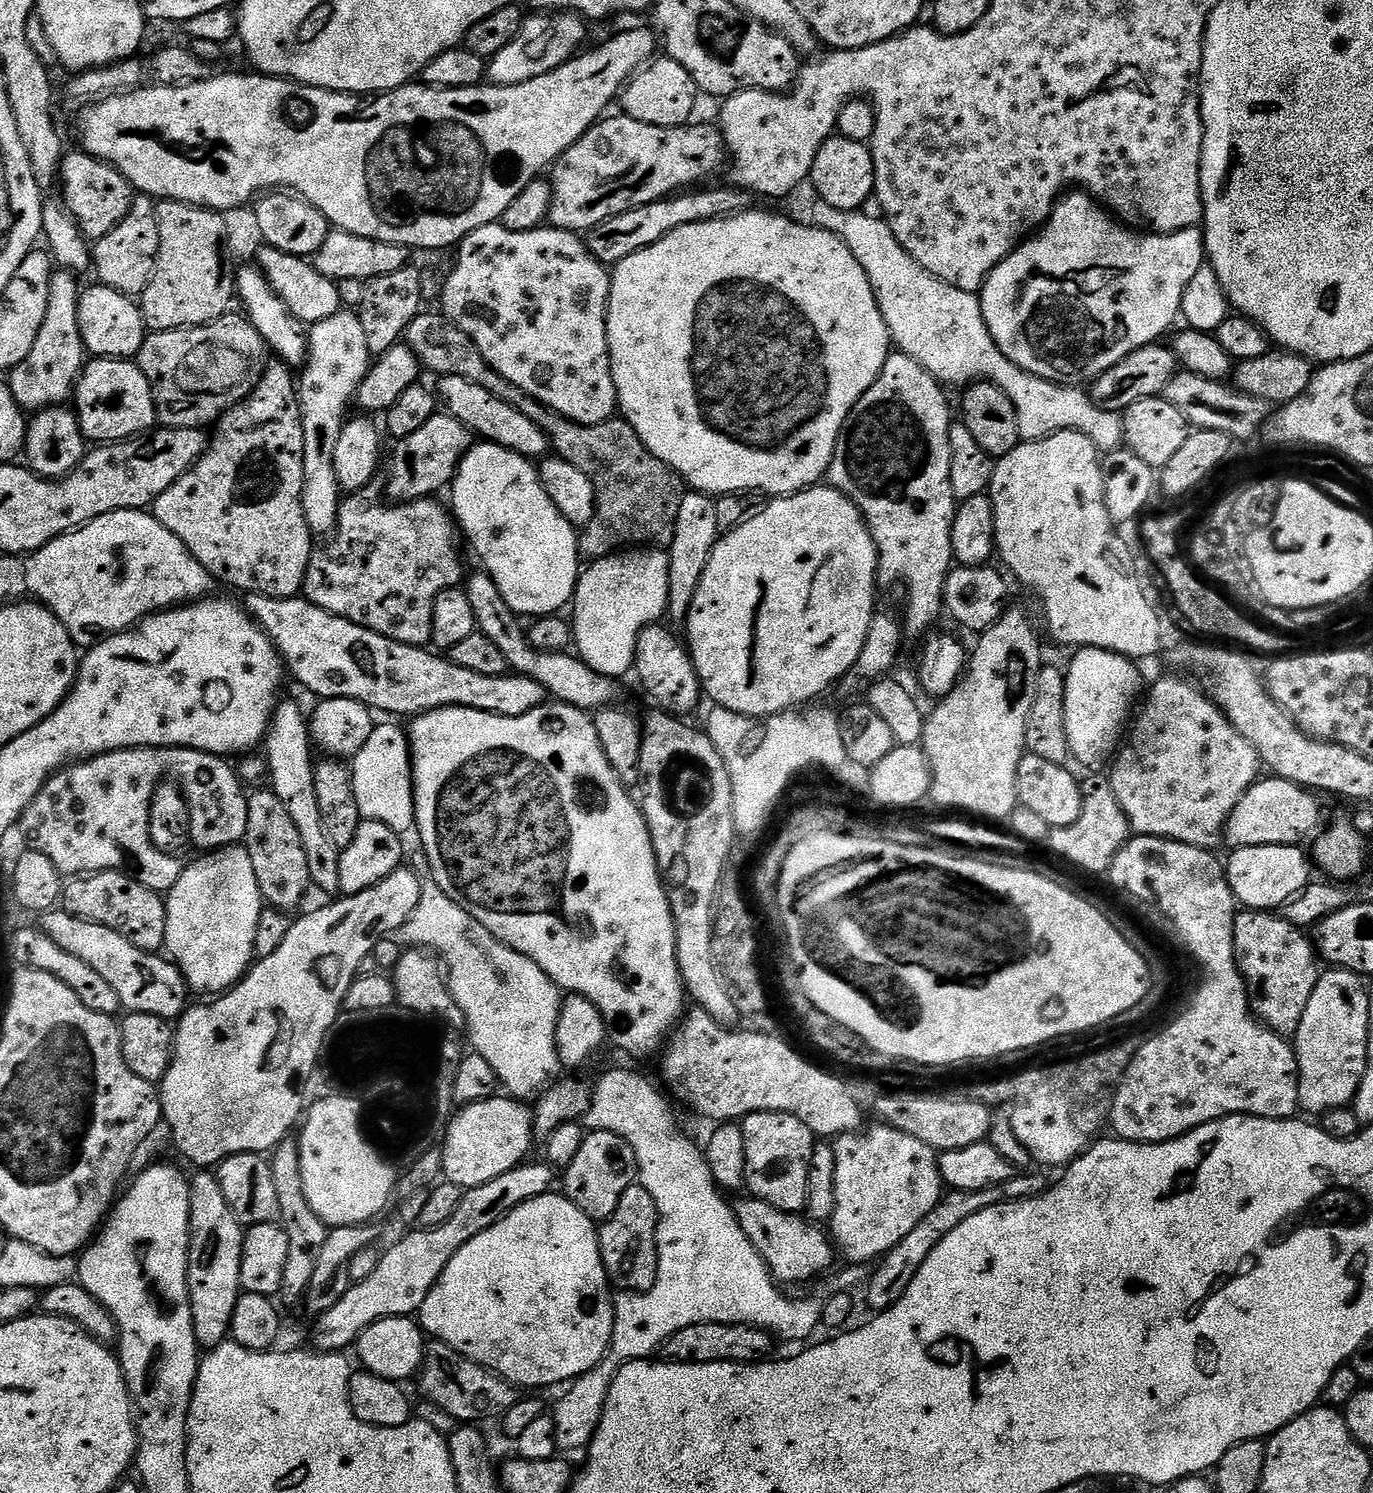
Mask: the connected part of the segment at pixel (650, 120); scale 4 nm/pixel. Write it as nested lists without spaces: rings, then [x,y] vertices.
[[[664,54],[645,64],[624,85],[618,97],[618,104],[624,107],[621,108],[623,115],[638,122],[646,122],[650,126],[682,128],[693,119],[692,111],[696,108],[696,96],[698,97],[698,89],[694,78],[690,78],[690,70],[686,70],[686,66],[674,62]]]

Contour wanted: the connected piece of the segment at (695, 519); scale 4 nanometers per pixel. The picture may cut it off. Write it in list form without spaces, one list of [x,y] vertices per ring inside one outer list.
[[[685,491],[682,506],[678,506],[678,526],[674,526],[674,542],[672,547],[667,549],[670,562],[670,598],[667,611],[669,617],[673,616],[680,622],[687,621],[694,594],[698,594],[698,582],[721,535],[715,499],[703,492]]]

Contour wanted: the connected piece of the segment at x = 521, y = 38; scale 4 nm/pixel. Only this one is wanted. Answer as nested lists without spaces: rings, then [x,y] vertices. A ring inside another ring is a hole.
[[[567,10],[529,15],[514,42],[510,42],[510,46],[502,46],[502,50],[487,61],[487,79],[494,84],[521,84],[542,78],[542,74],[550,74],[550,70],[562,66],[585,47],[587,26],[585,17]]]

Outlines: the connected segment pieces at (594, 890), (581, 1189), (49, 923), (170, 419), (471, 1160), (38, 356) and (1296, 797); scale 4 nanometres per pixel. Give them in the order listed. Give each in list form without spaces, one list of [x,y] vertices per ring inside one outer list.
[[[545,702],[540,707],[530,710],[521,716],[495,716],[489,712],[474,710],[473,708],[435,708],[429,712],[421,712],[419,716],[411,721],[411,724],[412,728],[409,727],[407,733],[410,741],[410,751],[412,753],[412,793],[414,794],[414,802],[416,803],[416,822],[414,828],[417,833],[420,831],[420,844],[424,847],[421,848],[422,855],[430,862],[432,879],[438,882],[438,886],[447,896],[454,902],[458,902],[458,906],[462,906],[462,910],[466,910],[466,914],[470,914],[475,920],[482,922],[482,926],[486,926],[486,930],[490,930],[490,934],[494,934],[494,938],[498,938],[506,946],[518,950],[518,954],[522,954],[526,958],[533,960],[555,982],[557,988],[568,994],[590,998],[590,1002],[594,1002],[594,1006],[598,1006],[598,1010],[604,1015],[604,1023],[607,1031],[610,1033],[611,1043],[613,1040],[626,1055],[654,1055],[653,1057],[655,1057],[665,1047],[666,1037],[679,1025],[686,1012],[686,1007],[684,1008],[684,1000],[686,1004],[686,993],[684,991],[684,983],[680,977],[678,958],[676,957],[674,918],[670,910],[670,902],[664,893],[664,884],[660,881],[660,871],[656,865],[656,855],[654,854],[654,846],[650,838],[648,823],[644,821],[644,813],[639,803],[634,799],[633,793],[621,782],[618,774],[614,774],[610,762],[606,762],[606,754],[602,750],[602,742],[598,742],[598,730],[596,729],[595,719],[585,709],[575,708],[572,704]]]
[[[592,1130],[585,1135],[582,1150],[570,1162],[570,1166],[563,1169],[562,1184],[564,1180],[563,1195],[567,1196],[582,1214],[586,1214],[593,1222],[603,1222],[618,1210],[618,1202],[622,1194],[630,1185],[637,1183],[638,1169],[636,1155],[631,1146],[618,1134],[607,1130]]]
[[[60,906],[51,912],[39,913],[38,920],[38,927],[46,934],[46,938],[62,946],[62,950],[74,954],[74,958],[86,962],[86,966],[93,968],[118,993],[118,1002],[125,1013],[154,1014],[175,1022],[189,1007],[188,983],[171,959],[163,960],[163,955],[142,950],[134,946],[134,942],[122,938],[122,934],[110,930],[110,926],[83,920],[65,912]]]
[[[239,315],[219,316],[213,323],[201,324],[198,328],[149,331],[145,335],[140,353],[134,360],[150,382],[156,403],[156,419],[163,427],[207,429],[207,424],[215,425],[223,413],[243,402],[256,389],[269,363],[270,349],[247,315]]]
[[[495,1094],[488,1100],[463,1105],[448,1121],[446,1131],[442,1147],[443,1179],[467,1190],[494,1182],[494,1178],[502,1178],[502,1174],[529,1159],[528,1151],[534,1141],[534,1116],[527,1103]]]
[[[71,270],[53,271],[50,302],[46,302],[46,318],[42,330],[38,330],[38,339],[25,360],[7,373],[8,389],[16,405],[25,413],[35,414],[44,408],[64,406],[73,399],[76,380],[86,363],[86,349],[78,322],[82,284],[76,280],[79,280],[77,273]]]
[[[1257,779],[1256,783],[1246,790],[1246,794],[1242,794],[1238,806],[1234,806],[1224,827],[1223,843],[1229,844],[1229,849],[1235,850],[1246,846],[1290,846],[1291,844],[1300,846],[1305,843],[1303,840],[1307,836],[1315,837],[1321,831],[1320,819],[1323,818],[1324,812],[1320,809],[1319,802],[1316,801],[1317,793],[1315,791],[1303,788],[1301,784],[1295,784],[1289,780],[1264,779]]]

